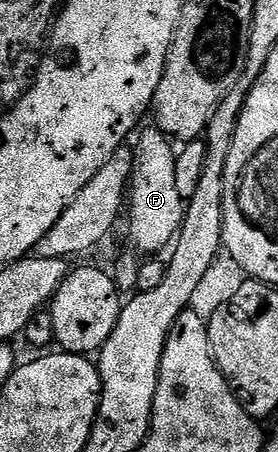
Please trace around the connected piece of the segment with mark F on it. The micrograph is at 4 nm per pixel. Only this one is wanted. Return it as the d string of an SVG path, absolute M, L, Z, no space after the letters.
M149 124L145 129L142 127L138 136L129 187L129 210L131 206L132 216L129 222L129 238L145 256L153 256L156 255L153 253L161 251L165 245L168 247L180 233L187 204L176 189L177 156L169 136L153 124Z

